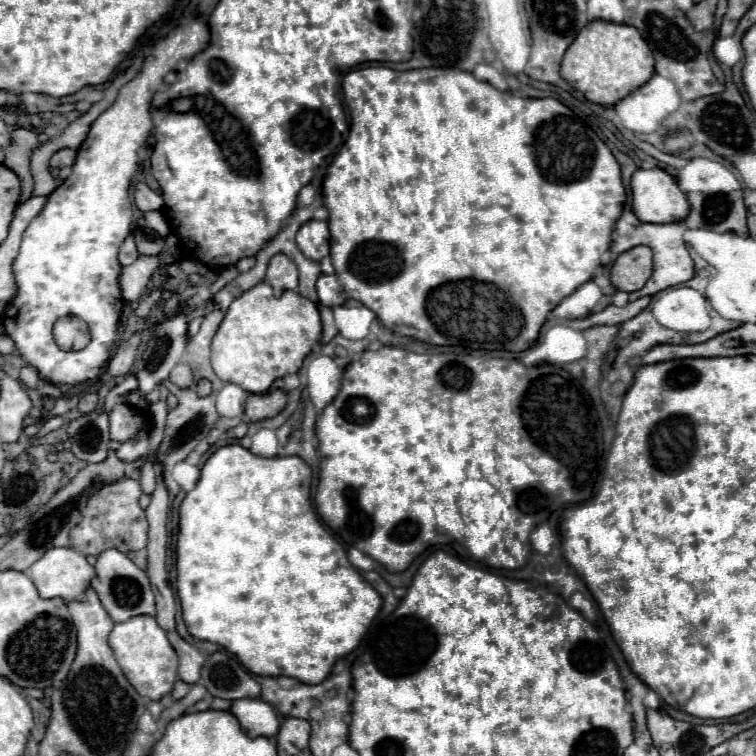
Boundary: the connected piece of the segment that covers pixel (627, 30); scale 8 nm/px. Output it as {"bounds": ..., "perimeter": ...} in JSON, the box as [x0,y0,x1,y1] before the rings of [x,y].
{"bounds":[560,20,654,106],"perimeter":[[[592,20],[578,32],[574,42],[568,46],[560,66],[560,76],[570,86],[584,92],[590,102],[604,106],[622,100],[628,96],[628,92],[632,92],[632,88],[644,84],[652,74],[654,56],[640,32],[632,26],[604,20]]]}

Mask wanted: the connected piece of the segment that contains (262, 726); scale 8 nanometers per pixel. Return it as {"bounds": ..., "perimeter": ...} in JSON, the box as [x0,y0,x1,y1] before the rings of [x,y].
{"bounds":[230,698,280,738],"perimeter":[[[254,698],[254,700],[234,700],[230,712],[238,718],[242,730],[246,732],[246,736],[250,738],[258,738],[258,736],[266,736],[266,738],[274,738],[280,730],[280,716],[278,712],[272,708],[272,704]]]}

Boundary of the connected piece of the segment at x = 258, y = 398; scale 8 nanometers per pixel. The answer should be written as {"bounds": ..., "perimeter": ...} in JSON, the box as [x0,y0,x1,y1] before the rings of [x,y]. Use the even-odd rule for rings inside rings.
{"bounds":[246,390,286,422],"perimeter":[[[274,390],[268,394],[250,394],[246,400],[246,420],[258,422],[266,418],[274,418],[286,406],[286,392]]]}

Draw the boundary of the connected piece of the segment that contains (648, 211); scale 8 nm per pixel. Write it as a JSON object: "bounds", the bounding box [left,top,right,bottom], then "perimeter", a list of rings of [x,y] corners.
{"bounds":[630,170,690,222],"perimeter":[[[636,170],[630,182],[632,210],[642,222],[682,222],[690,214],[686,194],[666,170]]]}

